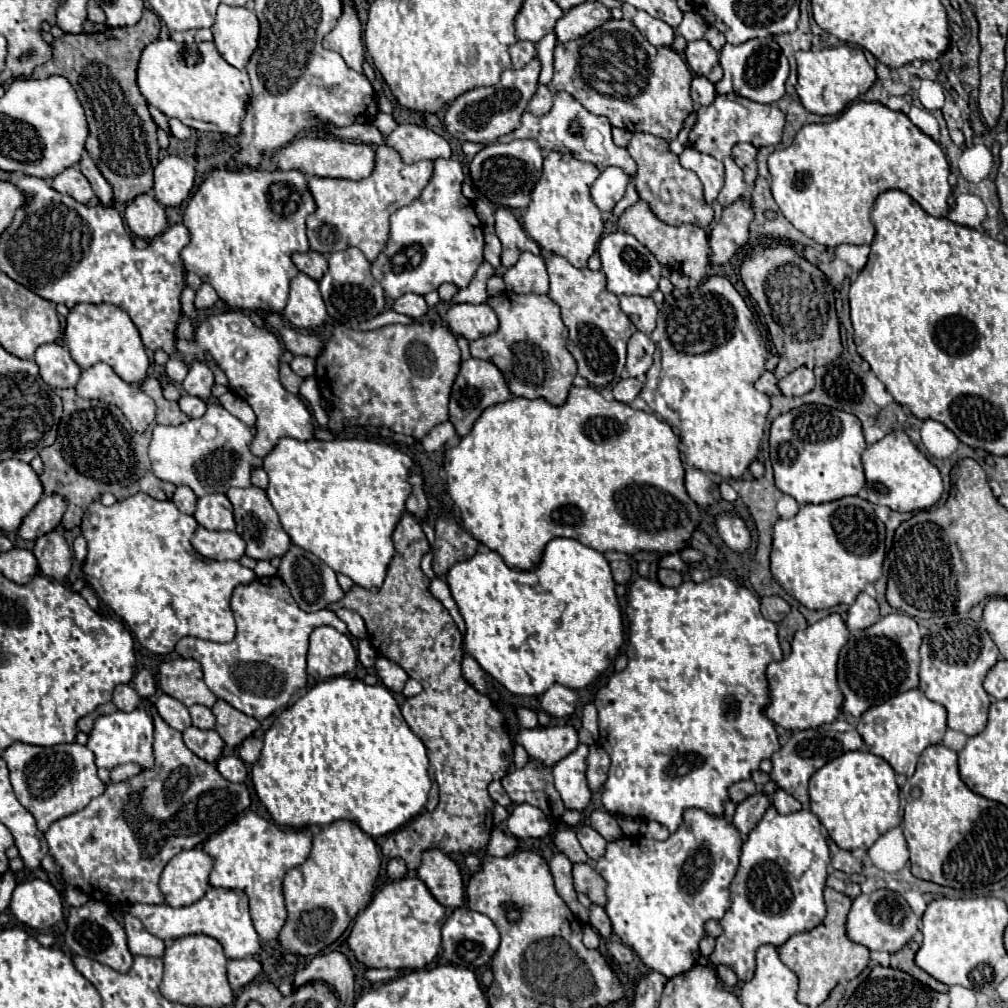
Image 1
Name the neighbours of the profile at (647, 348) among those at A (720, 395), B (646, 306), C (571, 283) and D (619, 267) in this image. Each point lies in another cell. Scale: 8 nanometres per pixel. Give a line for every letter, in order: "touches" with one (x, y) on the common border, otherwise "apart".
A: touches (652, 356)
B: touches (643, 332)
C: touches (626, 349)
D: apart

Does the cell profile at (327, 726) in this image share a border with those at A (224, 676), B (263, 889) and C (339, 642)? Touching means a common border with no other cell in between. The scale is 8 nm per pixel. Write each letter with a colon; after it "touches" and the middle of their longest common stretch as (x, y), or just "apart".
A: touches (286, 706)
B: touches (282, 826)
C: touches (331, 677)

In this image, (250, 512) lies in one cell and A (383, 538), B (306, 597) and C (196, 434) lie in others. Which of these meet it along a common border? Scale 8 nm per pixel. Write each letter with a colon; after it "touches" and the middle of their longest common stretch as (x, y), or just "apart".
A: touches (278, 516)
B: touches (286, 552)
C: touches (237, 487)

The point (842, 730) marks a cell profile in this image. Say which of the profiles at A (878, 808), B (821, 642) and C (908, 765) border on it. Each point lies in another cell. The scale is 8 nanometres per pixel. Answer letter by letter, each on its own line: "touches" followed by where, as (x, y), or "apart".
A: touches (821, 767)
B: touches (818, 726)
C: touches (859, 736)

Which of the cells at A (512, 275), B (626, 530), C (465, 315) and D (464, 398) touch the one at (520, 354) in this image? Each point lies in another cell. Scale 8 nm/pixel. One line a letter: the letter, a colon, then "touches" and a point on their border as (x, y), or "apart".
A: touches (526, 293)
B: touches (545, 398)
C: touches (497, 325)
D: touches (498, 369)

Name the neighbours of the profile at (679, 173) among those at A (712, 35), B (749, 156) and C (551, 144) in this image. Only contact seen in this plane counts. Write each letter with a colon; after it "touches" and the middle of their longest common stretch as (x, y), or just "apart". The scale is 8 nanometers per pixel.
A: apart
B: apart
C: touches (633, 160)

